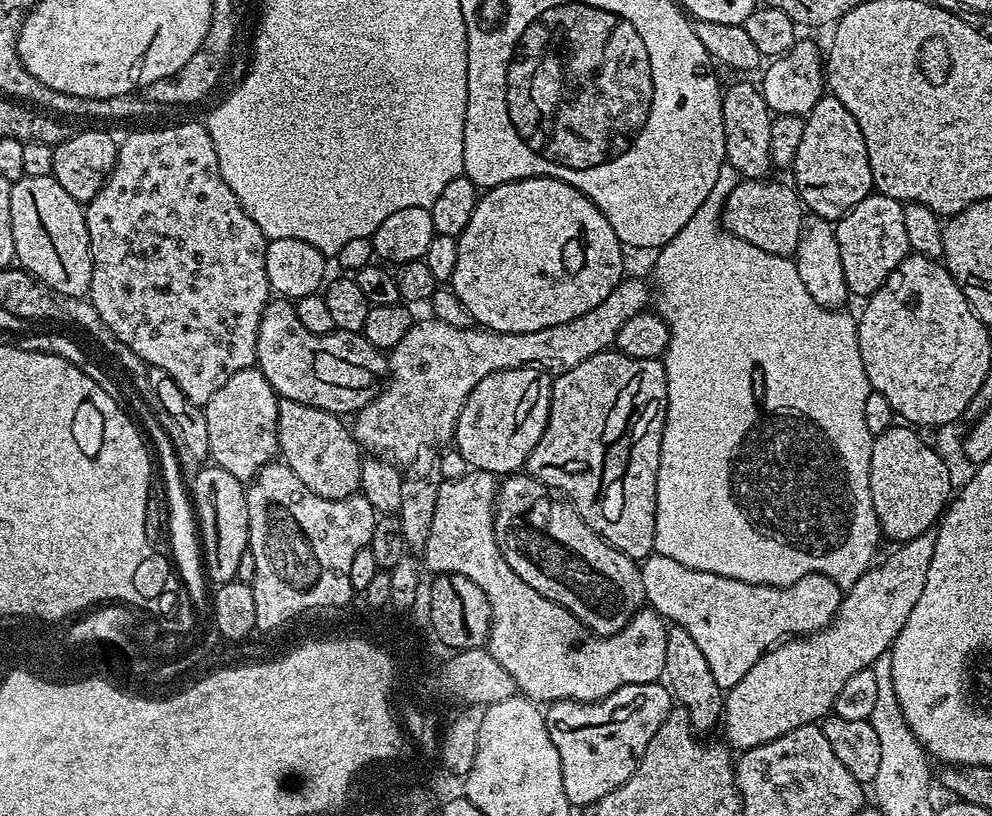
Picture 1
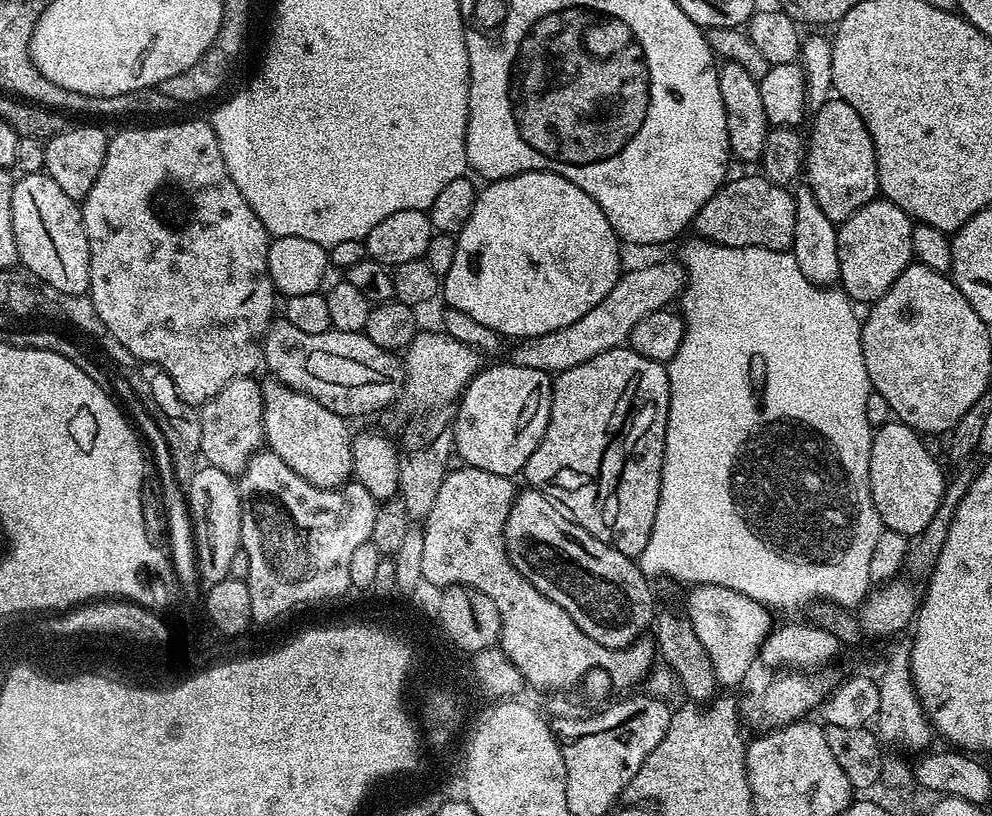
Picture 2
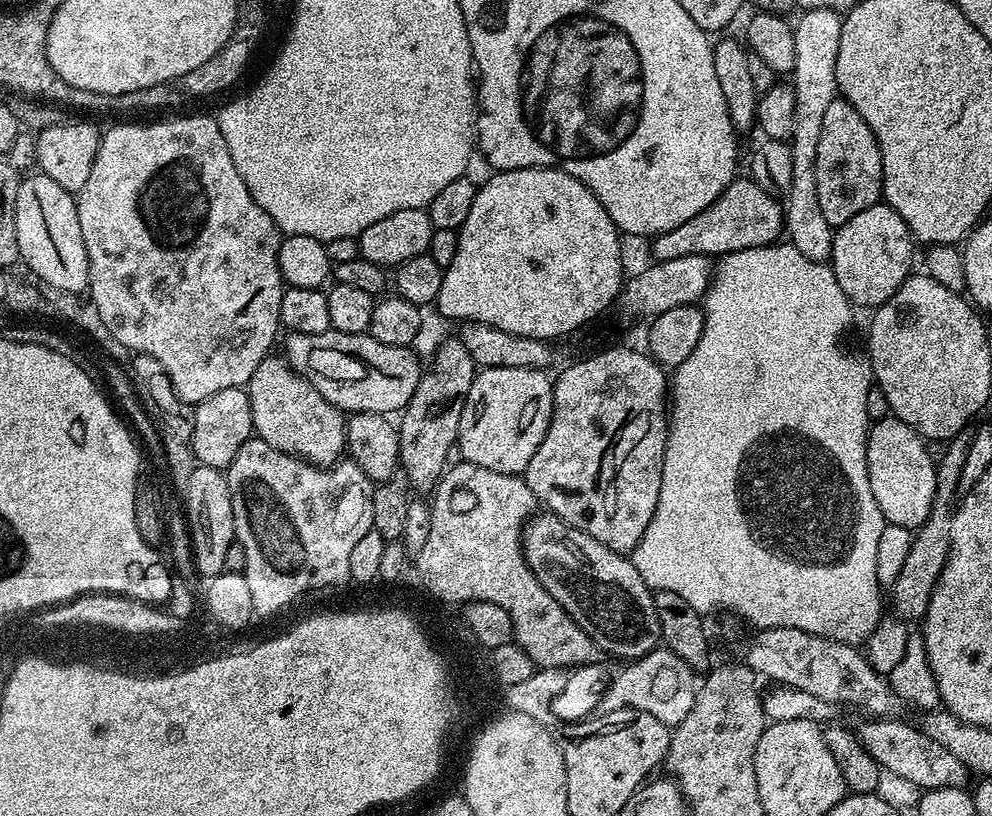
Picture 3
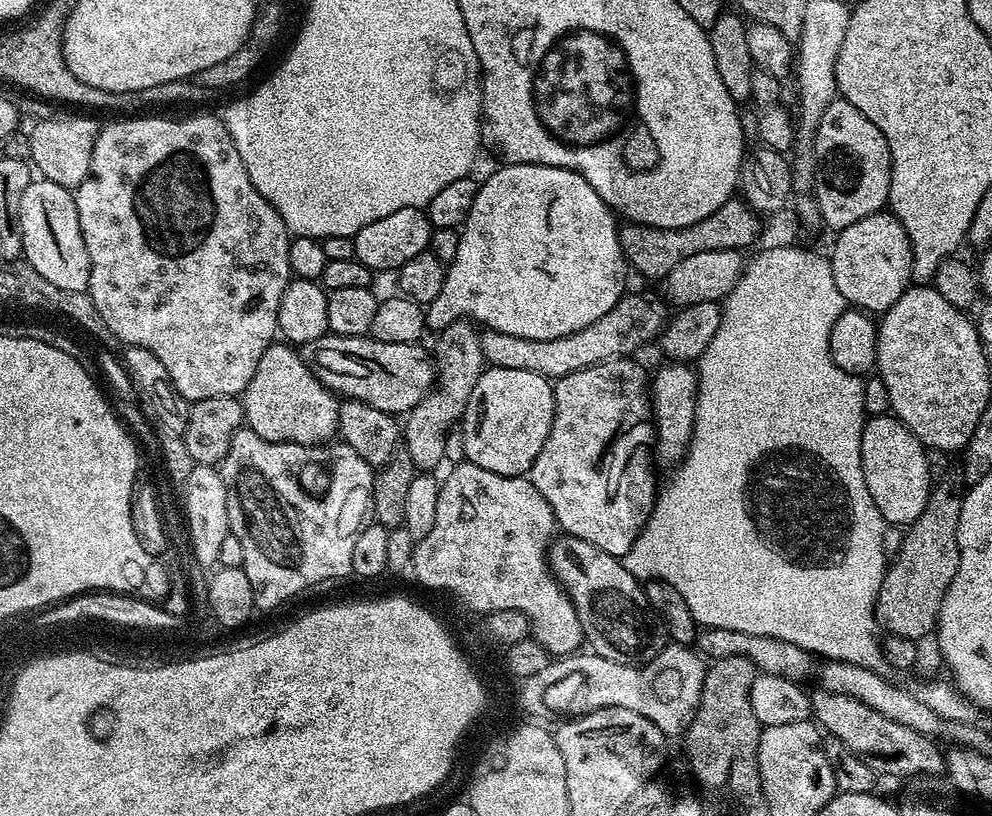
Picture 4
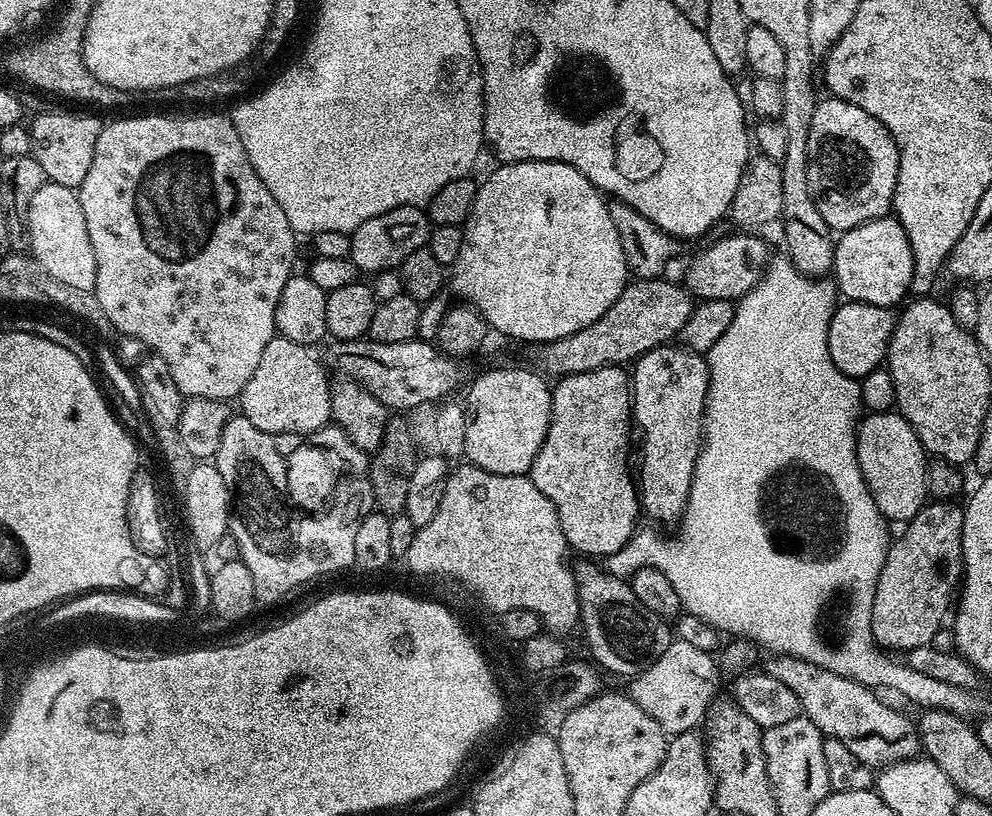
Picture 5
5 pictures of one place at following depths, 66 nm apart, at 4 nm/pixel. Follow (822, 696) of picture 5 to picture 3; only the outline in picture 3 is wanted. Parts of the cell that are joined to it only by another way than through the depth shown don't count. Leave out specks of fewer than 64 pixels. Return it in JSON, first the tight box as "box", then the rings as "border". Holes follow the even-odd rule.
{"box":[858,718,970,790],"border":[[[868,718],[858,735],[862,746],[880,764],[885,773],[893,772],[900,780],[913,784],[919,790],[930,788],[962,788],[969,782],[970,772],[964,764],[924,734],[915,723],[903,724],[897,718]]]}

